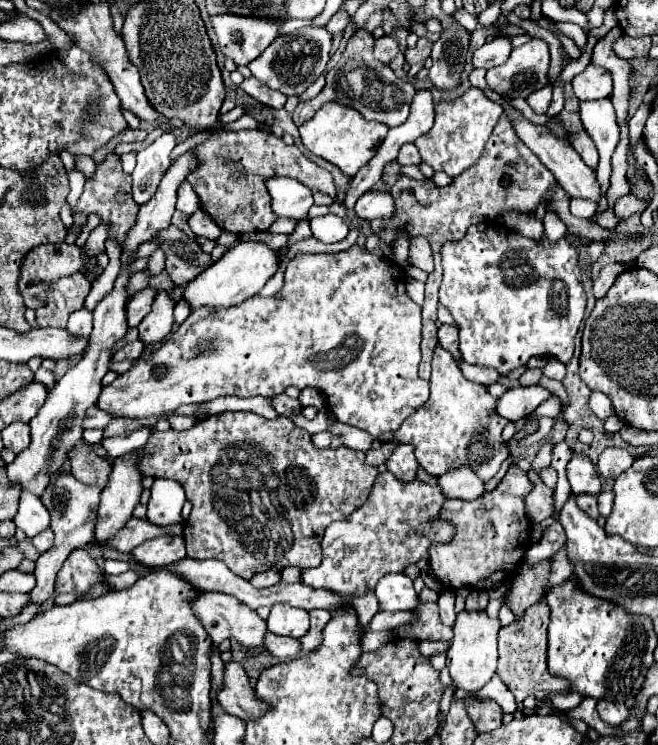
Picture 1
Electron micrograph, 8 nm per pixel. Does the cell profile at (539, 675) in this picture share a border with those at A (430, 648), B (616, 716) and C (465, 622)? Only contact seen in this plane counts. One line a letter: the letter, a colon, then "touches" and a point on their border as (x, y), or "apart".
A: apart
B: apart
C: touches (497, 650)

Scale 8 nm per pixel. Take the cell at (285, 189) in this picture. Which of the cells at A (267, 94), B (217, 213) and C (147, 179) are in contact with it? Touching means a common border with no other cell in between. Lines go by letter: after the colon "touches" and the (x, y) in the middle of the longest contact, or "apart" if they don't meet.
A: apart
B: touches (286, 177)
C: apart

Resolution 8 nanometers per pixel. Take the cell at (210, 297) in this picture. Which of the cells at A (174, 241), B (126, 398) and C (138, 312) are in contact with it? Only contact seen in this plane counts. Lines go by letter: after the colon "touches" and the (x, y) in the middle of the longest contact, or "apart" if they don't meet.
A: touches (198, 274)
B: touches (224, 307)
C: apart

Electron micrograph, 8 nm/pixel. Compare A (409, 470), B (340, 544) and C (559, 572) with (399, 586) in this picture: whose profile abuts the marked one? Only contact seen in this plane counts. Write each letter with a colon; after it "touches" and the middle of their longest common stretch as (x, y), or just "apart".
A: apart
B: touches (384, 574)
C: apart

